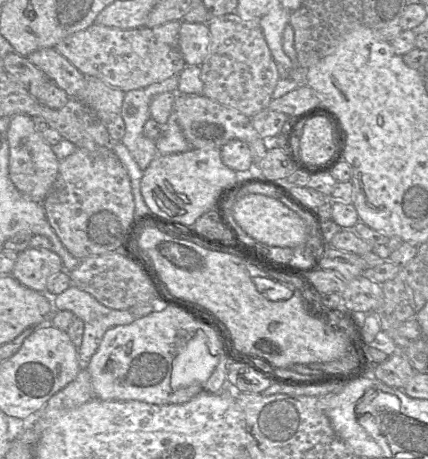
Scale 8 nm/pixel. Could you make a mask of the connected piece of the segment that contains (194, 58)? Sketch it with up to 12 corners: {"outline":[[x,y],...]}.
{"outline":[[181,21],[179,48],[187,66],[209,55],[208,24]]}

